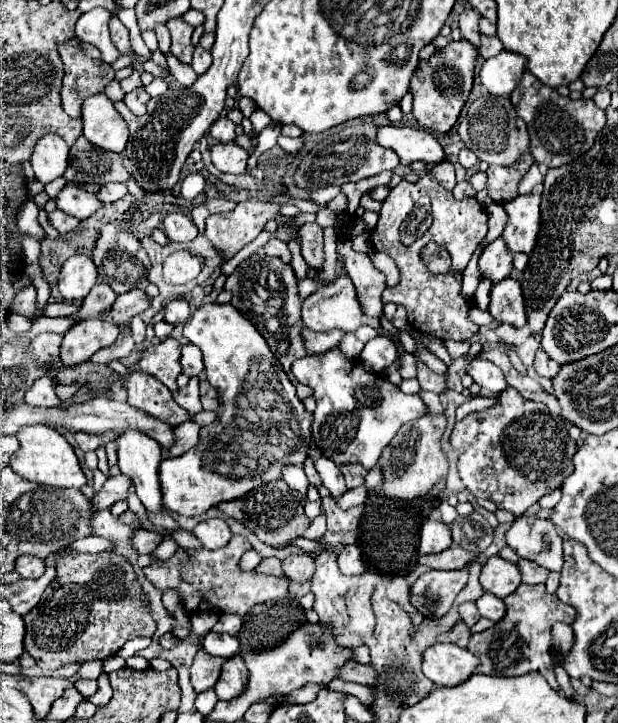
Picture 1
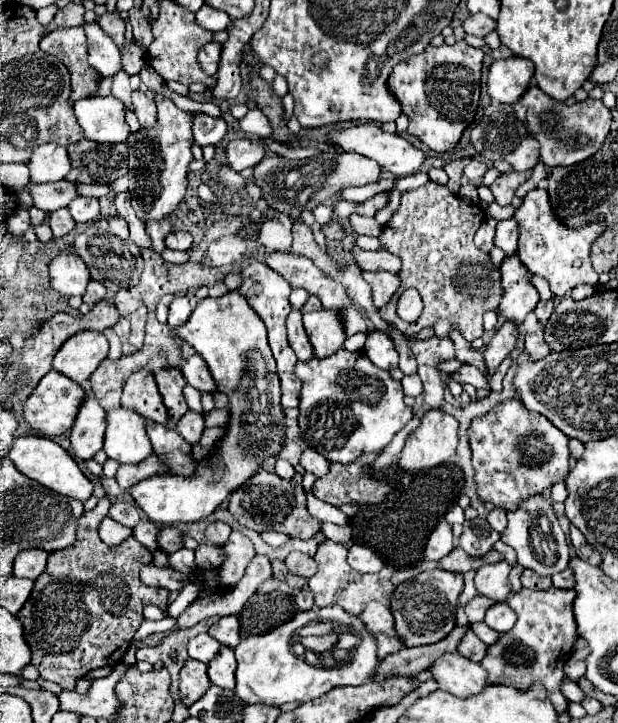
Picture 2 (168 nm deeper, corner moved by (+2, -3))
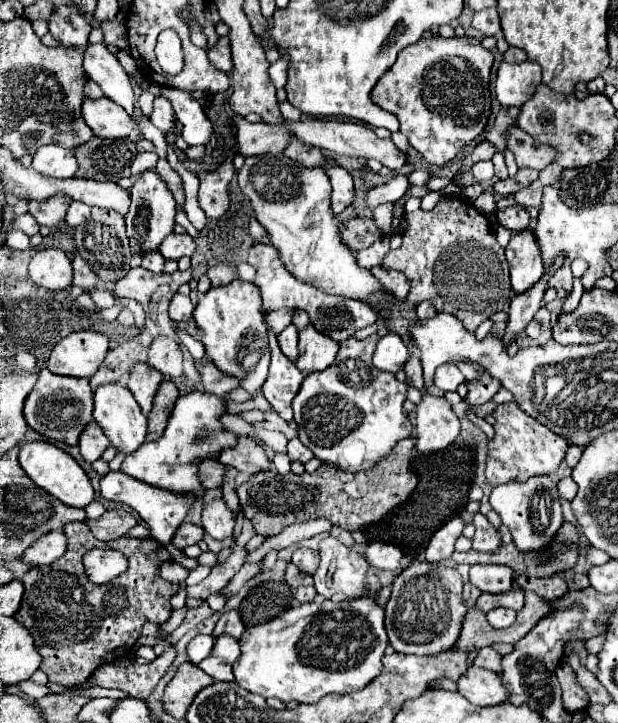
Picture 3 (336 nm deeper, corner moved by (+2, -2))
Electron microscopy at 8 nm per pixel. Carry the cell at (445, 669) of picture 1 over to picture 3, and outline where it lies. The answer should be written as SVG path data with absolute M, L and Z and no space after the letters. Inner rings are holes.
M471 665L467 673L463 673L461 679L457 679L457 687L459 693L473 705L489 707L507 701L507 689L503 687L501 677L493 671L479 669L475 665Z

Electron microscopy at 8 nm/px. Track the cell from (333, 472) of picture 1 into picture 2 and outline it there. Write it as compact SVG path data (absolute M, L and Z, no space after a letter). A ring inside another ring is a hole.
M305 448L305 450L303 450L299 462L301 462L301 466L303 466L307 472L313 472L315 476L325 474L325 470L329 468L327 458L323 458L321 454L317 454L317 452L311 450L311 448Z

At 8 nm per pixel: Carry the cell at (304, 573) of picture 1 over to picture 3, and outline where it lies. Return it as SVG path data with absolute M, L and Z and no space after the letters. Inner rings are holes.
M297 549L293 553L293 559L291 559L303 573L309 573L313 575L319 567L319 553L313 551L313 549Z

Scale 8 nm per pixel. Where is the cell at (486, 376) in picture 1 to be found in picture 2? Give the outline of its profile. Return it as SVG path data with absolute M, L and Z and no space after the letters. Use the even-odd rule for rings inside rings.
M463 364L451 378L455 382L459 382L461 386L463 384L473 384L475 388L489 388L489 382L487 382L485 374L481 370L477 370L475 366L469 366L469 364Z

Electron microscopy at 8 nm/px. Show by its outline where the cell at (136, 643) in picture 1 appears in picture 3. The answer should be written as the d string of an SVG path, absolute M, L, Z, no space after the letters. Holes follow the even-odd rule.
M197 567L197 569L193 569L191 573L189 573L189 577L185 579L185 583L187 583L187 586L193 586L201 583L211 572L210 567Z

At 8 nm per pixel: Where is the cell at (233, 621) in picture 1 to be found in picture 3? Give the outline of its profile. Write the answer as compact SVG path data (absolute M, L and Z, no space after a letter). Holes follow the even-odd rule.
M227 611L227 613L223 613L223 615L219 617L219 621L217 621L215 629L213 629L213 635L215 635L215 637L231 635L231 637L239 639L241 633L243 633L243 629L245 629L245 627L243 627L243 623L241 623L239 613L237 613L237 611Z

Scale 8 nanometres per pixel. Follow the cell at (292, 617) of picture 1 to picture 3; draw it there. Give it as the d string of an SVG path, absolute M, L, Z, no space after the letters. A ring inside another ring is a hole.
M269 581L249 591L249 595L243 599L239 607L239 615L245 627L255 627L285 613L291 607L291 601L293 593L287 583Z

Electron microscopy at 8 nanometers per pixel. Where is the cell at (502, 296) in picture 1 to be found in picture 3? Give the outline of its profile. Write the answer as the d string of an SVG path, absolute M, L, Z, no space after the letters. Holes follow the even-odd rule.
M521 231L511 237L507 249L507 261L511 267L511 287L515 295L529 291L543 277L543 263L533 233Z

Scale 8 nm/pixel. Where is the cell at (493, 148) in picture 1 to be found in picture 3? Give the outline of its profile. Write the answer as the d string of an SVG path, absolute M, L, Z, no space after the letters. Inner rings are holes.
M511 125L507 129L507 149L513 151L519 167L531 167L541 171L545 165L549 165L555 157L555 149L549 145L537 145L529 133L525 133L521 127Z

